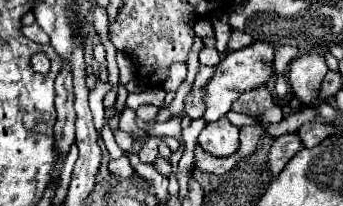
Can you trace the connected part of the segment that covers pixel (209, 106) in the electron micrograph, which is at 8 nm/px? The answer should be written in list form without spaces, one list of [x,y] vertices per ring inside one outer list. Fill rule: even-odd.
[[[252,43],[244,49],[238,49],[238,51],[230,51],[216,67],[214,71],[214,77],[204,85],[204,103],[206,103],[206,111],[202,115],[202,119],[206,123],[210,121],[216,121],[220,117],[224,117],[232,103],[238,99],[240,93],[244,91],[250,91],[250,89],[258,89],[262,85],[266,85],[272,75],[274,75],[274,67],[272,67],[272,61],[274,61],[274,53],[276,53],[276,47],[270,45],[270,43]]]

